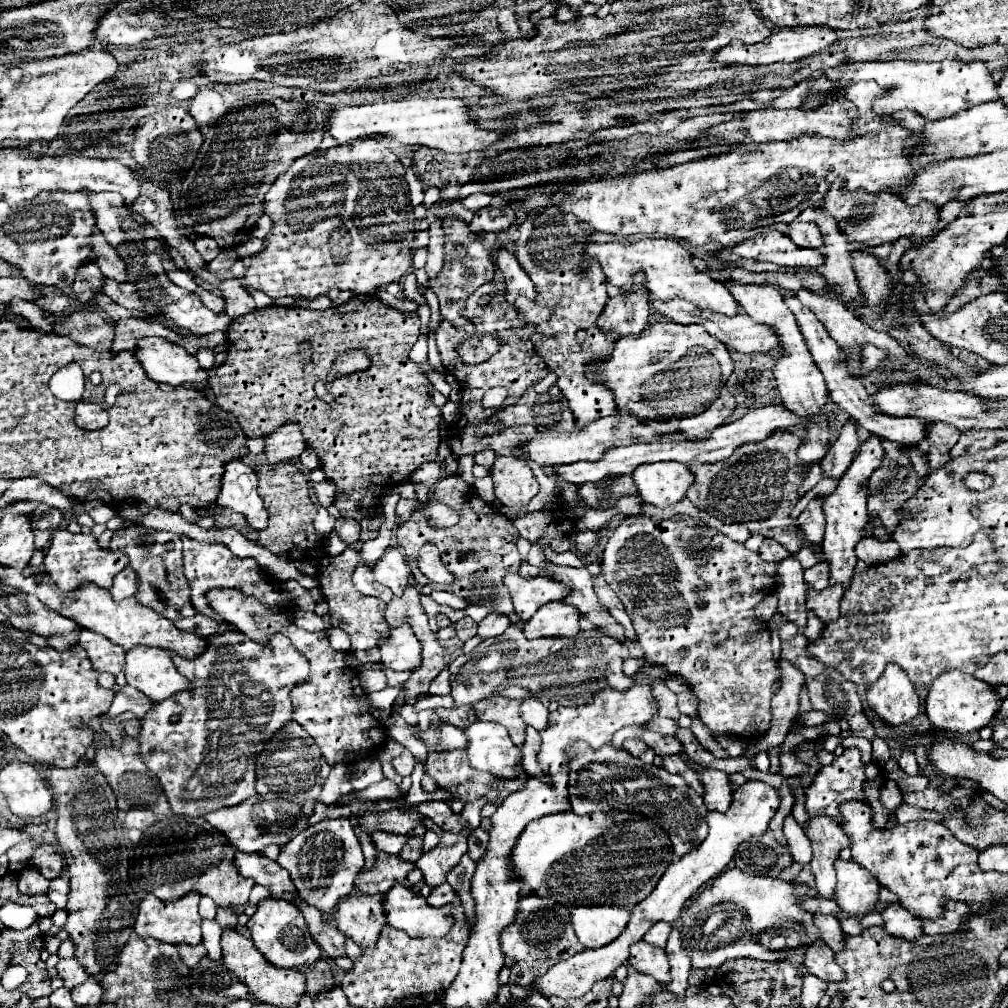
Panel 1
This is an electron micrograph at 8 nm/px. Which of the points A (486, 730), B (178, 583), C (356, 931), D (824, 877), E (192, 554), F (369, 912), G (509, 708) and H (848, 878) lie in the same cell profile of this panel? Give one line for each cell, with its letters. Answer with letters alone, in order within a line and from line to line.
A
B
C F
D
E
G
H

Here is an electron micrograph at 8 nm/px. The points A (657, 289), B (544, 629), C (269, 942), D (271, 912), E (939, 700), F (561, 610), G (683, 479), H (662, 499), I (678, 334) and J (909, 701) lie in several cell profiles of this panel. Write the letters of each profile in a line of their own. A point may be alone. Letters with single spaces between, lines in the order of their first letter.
A
B F
C D
E
G H
I
J

